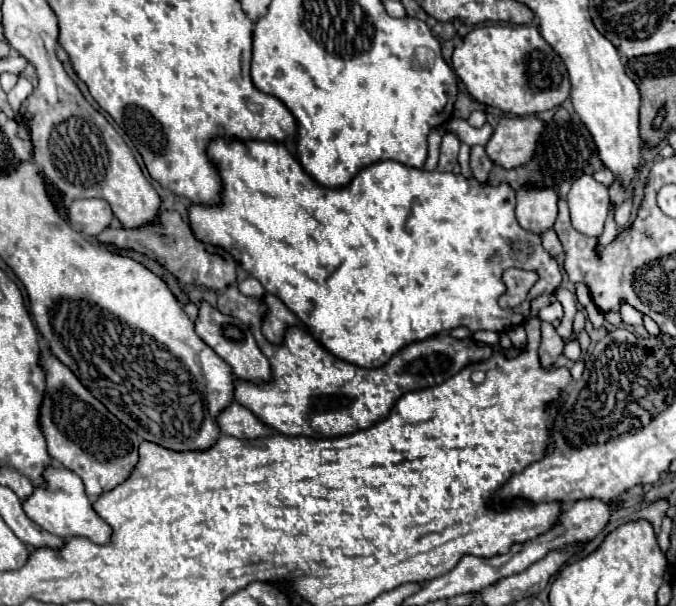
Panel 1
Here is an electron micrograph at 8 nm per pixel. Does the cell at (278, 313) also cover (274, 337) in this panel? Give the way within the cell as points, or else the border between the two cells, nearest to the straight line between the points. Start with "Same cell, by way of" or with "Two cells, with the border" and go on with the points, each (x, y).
Same cell, by way of (274, 320)

